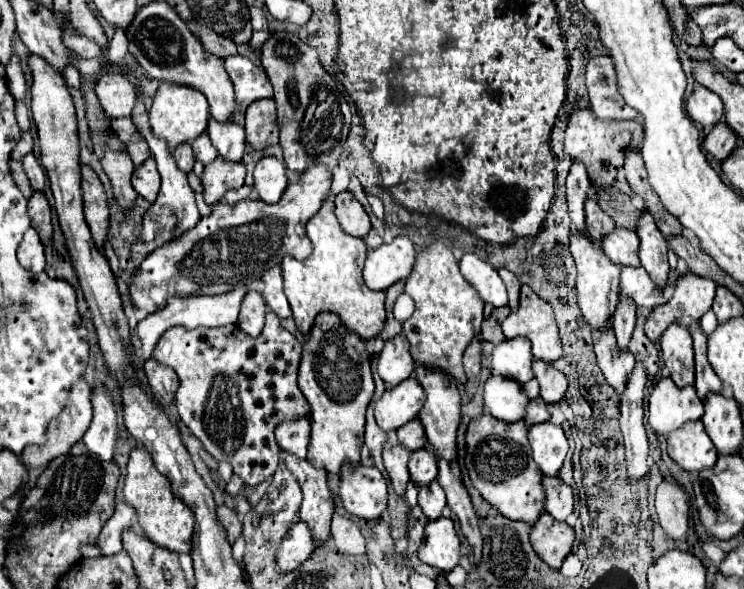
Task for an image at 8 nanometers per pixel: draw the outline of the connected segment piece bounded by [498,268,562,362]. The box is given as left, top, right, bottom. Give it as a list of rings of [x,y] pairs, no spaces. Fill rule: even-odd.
[[[502,268],[502,270],[498,270],[498,274],[500,274],[500,278],[504,280],[504,284],[508,288],[508,306],[512,310],[512,314],[502,322],[504,336],[508,340],[516,338],[516,336],[526,336],[532,342],[532,354],[534,354],[534,358],[544,360],[544,362],[558,360],[562,356],[562,342],[560,342],[560,336],[558,336],[558,326],[556,326],[552,308],[532,288],[528,288],[526,284],[522,286],[520,280],[512,272],[508,272],[508,270]],[[520,286],[522,286],[522,292],[520,292]],[[518,298],[520,298],[520,308],[518,308]]]

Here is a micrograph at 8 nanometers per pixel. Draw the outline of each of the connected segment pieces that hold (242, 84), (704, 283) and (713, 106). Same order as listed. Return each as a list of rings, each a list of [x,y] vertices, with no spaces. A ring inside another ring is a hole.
[[[228,56],[224,66],[234,84],[236,106],[240,114],[244,114],[254,100],[272,98],[272,82],[268,80],[266,72],[254,66],[246,56]]]
[[[686,272],[678,278],[674,296],[656,308],[652,308],[646,320],[646,336],[658,344],[664,330],[676,322],[680,326],[690,326],[692,322],[700,320],[714,302],[716,284],[708,278],[700,278],[692,272]]]
[[[698,88],[692,92],[692,96],[686,102],[688,116],[700,124],[704,130],[710,130],[724,118],[724,104],[720,102],[720,96],[710,92],[708,88]]]

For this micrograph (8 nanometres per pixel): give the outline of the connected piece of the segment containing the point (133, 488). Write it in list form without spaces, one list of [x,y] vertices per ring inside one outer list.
[[[138,446],[130,452],[130,460],[128,460],[128,468],[126,468],[126,482],[124,482],[124,498],[130,506],[136,508],[140,526],[154,544],[168,548],[170,552],[176,552],[176,554],[190,552],[194,516],[192,516],[190,508],[172,494],[168,478],[164,478],[156,470],[152,456],[142,446]]]

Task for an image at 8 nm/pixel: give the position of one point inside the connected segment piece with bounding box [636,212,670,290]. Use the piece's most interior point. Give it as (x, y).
(652, 252)

